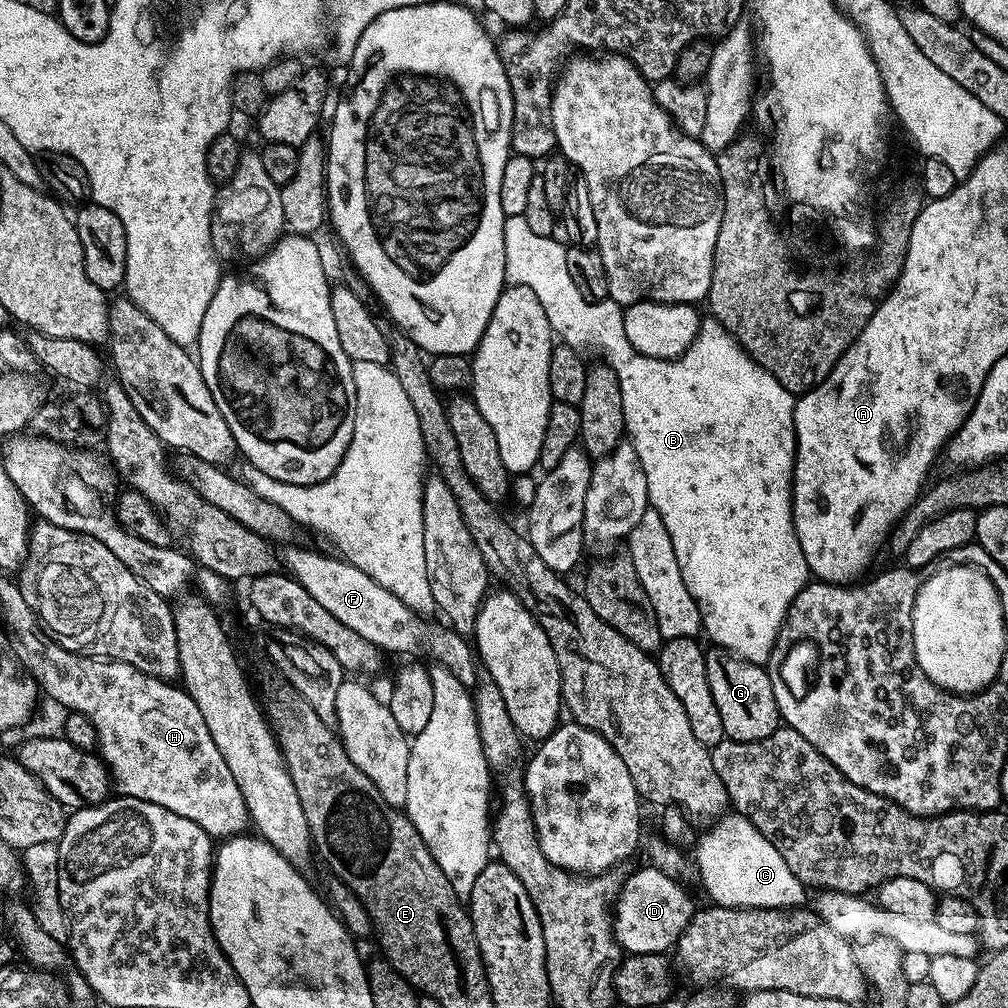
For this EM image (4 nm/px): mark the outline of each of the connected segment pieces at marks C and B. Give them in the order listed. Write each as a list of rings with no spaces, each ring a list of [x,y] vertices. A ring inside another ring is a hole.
[[[730,812],[717,819],[698,842],[694,864],[717,907],[794,908],[807,900],[806,886],[788,867],[775,846],[744,816]]]
[[[523,216],[504,217],[504,245],[506,246],[506,270],[504,279],[509,285],[530,286],[542,302],[542,310],[546,310],[546,318],[550,322],[553,333],[563,343],[585,353],[597,352],[603,363],[609,364],[618,378],[618,386],[622,386],[622,410],[624,411],[624,431],[627,439],[638,454],[638,462],[642,462],[642,470],[646,474],[646,490],[651,508],[662,514],[662,522],[666,522],[666,530],[670,530],[670,542],[674,542],[674,554],[678,554],[678,566],[682,570],[682,582],[686,582],[686,590],[696,599],[702,617],[702,632],[712,639],[711,643],[718,648],[724,648],[735,656],[749,660],[755,664],[767,665],[772,647],[776,645],[776,635],[784,625],[786,614],[794,602],[794,598],[810,583],[810,573],[806,566],[806,558],[802,554],[802,546],[798,542],[798,534],[792,521],[792,471],[796,465],[796,431],[794,430],[794,409],[797,397],[768,368],[763,368],[740,343],[725,330],[714,318],[701,319],[700,329],[694,342],[675,360],[659,360],[643,356],[630,346],[630,338],[626,338],[624,325],[624,308],[613,300],[605,299],[599,302],[587,300],[584,292],[574,284],[566,264],[568,248],[556,241],[552,236],[534,234]]]

